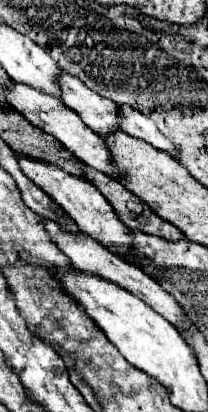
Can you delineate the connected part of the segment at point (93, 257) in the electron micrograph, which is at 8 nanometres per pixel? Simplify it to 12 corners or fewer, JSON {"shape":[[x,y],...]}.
{"shape":[[42,219],[58,249],[80,271],[134,293],[170,323],[182,307],[140,267],[86,233],[62,235]]}

